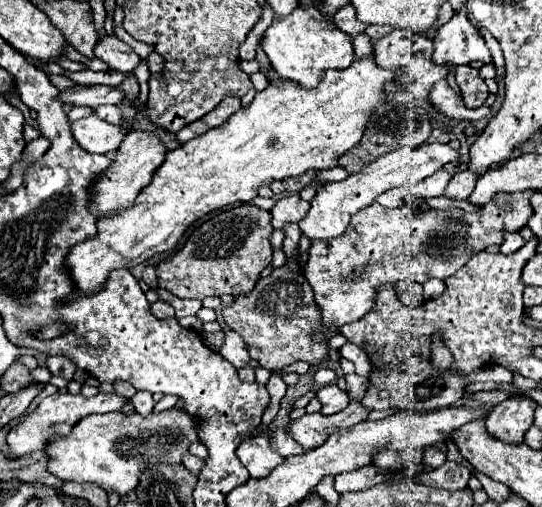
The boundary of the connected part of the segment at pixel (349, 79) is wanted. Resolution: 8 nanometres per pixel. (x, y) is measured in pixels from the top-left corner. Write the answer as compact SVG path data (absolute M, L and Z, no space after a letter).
M369 56L355 60L345 70L327 70L319 86L311 90L295 86L289 80L281 80L281 84L269 84L263 92L257 92L255 100L245 110L235 112L223 126L211 128L205 134L181 144L177 150L167 152L165 162L155 170L151 184L139 192L133 206L121 210L121 214L113 214L113 218L101 218L101 222L97 222L95 238L87 238L65 256L65 270L69 272L73 284L77 284L75 294L89 296L101 292L113 270L131 270L155 254L177 248L183 232L195 220L213 210L253 200L257 196L257 188L269 186L273 180L301 176L307 170L335 168L337 160L359 144L369 116L385 102L383 84L393 82L395 78L397 74L375 66L373 56Z

